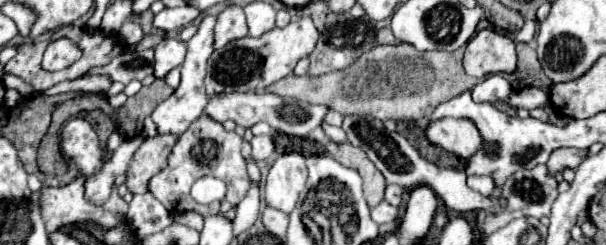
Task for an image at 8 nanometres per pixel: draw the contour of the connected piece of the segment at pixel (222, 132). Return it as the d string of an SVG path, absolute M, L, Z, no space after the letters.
M208 115L198 117L182 135L178 135L176 145L170 151L168 165L162 169L158 175L154 175L148 183L148 191L170 211L170 213L184 213L184 211L196 211L200 215L216 215L220 203L210 203L210 205L200 205L190 197L190 187L198 177L212 175L222 179L228 185L226 201L232 205L238 205L248 189L250 189L250 179L246 173L246 161L240 155L242 151L242 137L236 131L226 131L222 123L214 121Z

